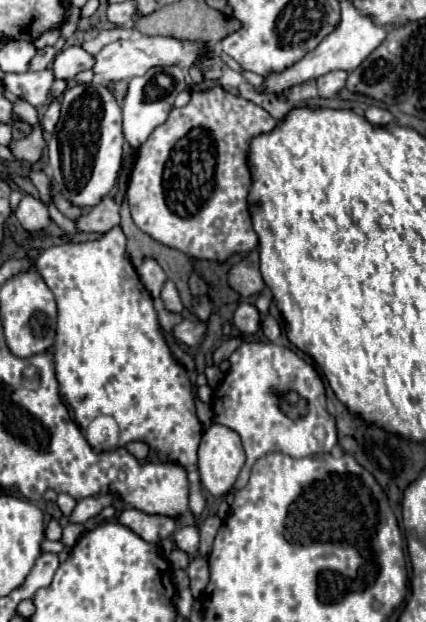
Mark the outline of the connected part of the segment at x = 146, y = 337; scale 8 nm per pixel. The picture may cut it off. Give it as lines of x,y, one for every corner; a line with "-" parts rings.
121,228
107,232
101,240
83,244
63,244
43,250
35,262
45,284
51,288
57,300
57,338
53,344
55,372
61,388
61,400
67,406
75,424
87,432
89,424
97,416
113,416
121,438
117,446
125,446
131,440
143,440
151,448
163,452
171,462
185,466
191,482
191,512
195,518
203,512
205,500
199,494
197,474
197,446
203,436
203,428
195,414
195,400
185,368
173,358
165,338
159,330
159,320
153,310
149,292
143,288
129,254
125,250
125,234

